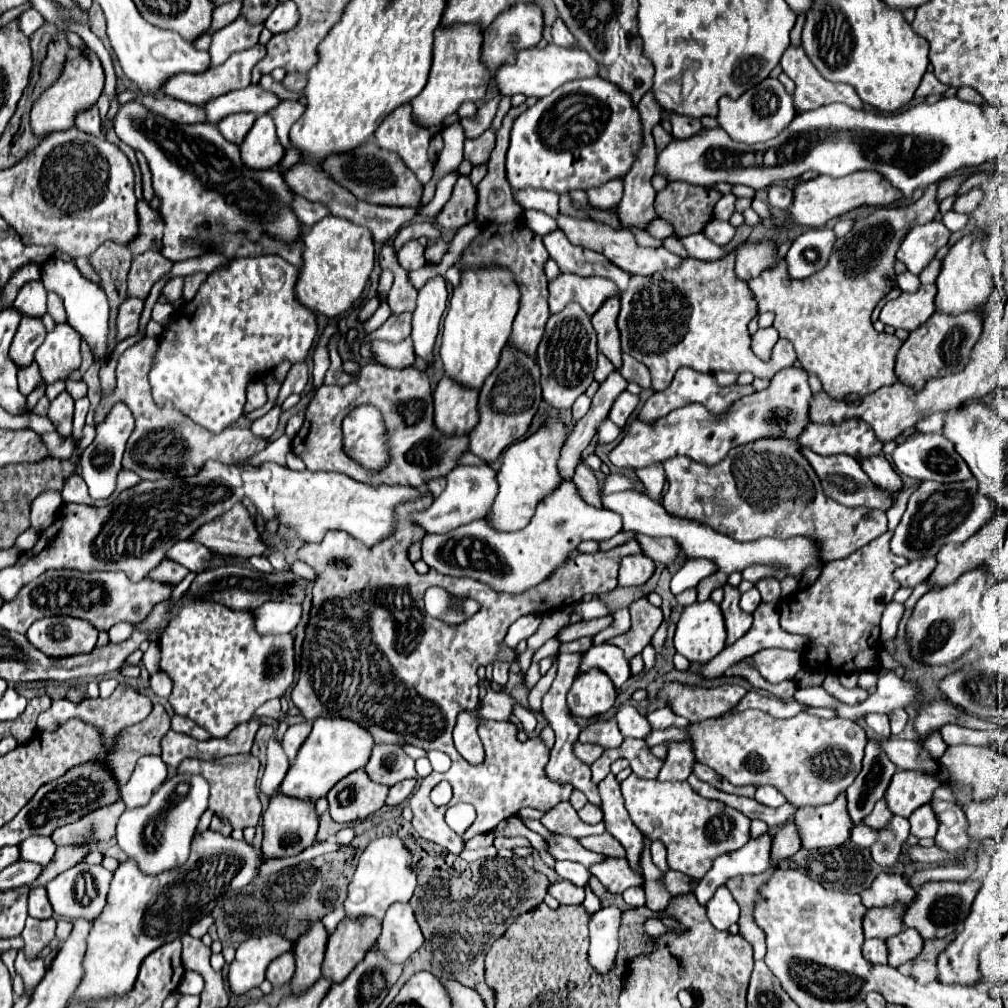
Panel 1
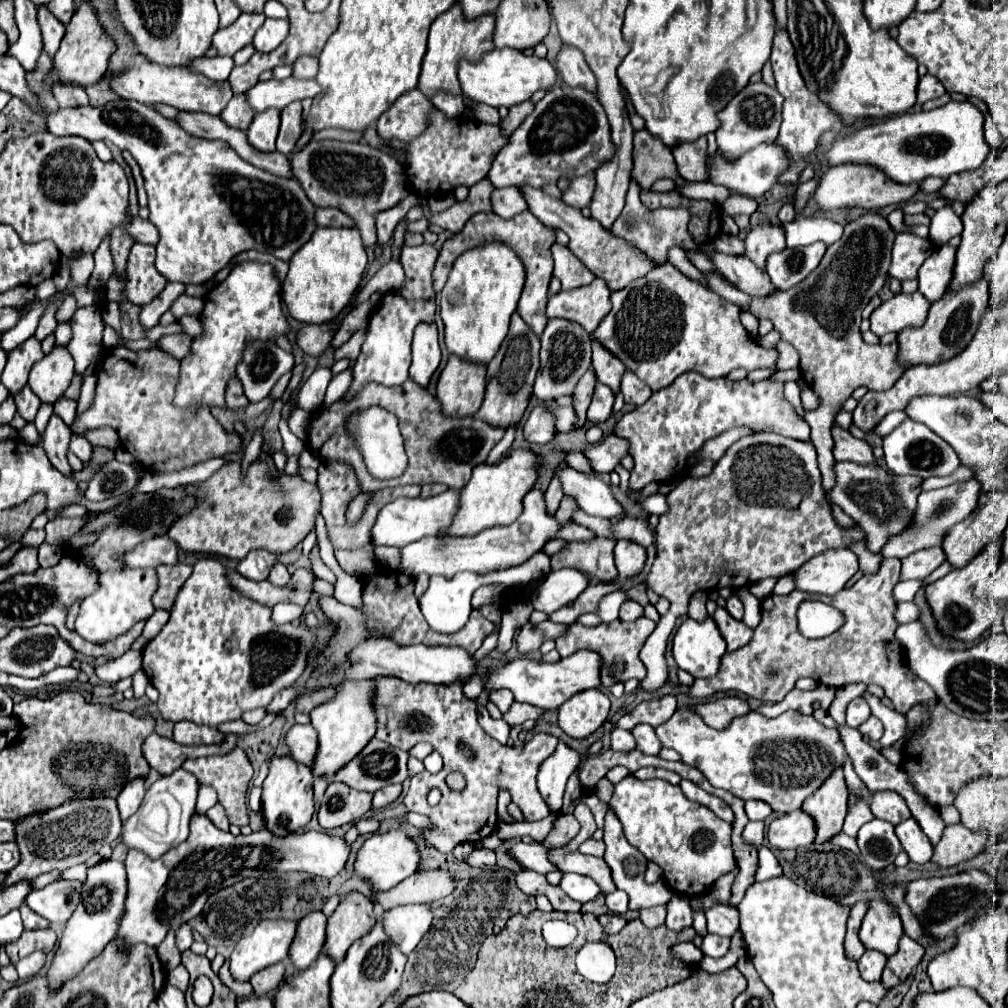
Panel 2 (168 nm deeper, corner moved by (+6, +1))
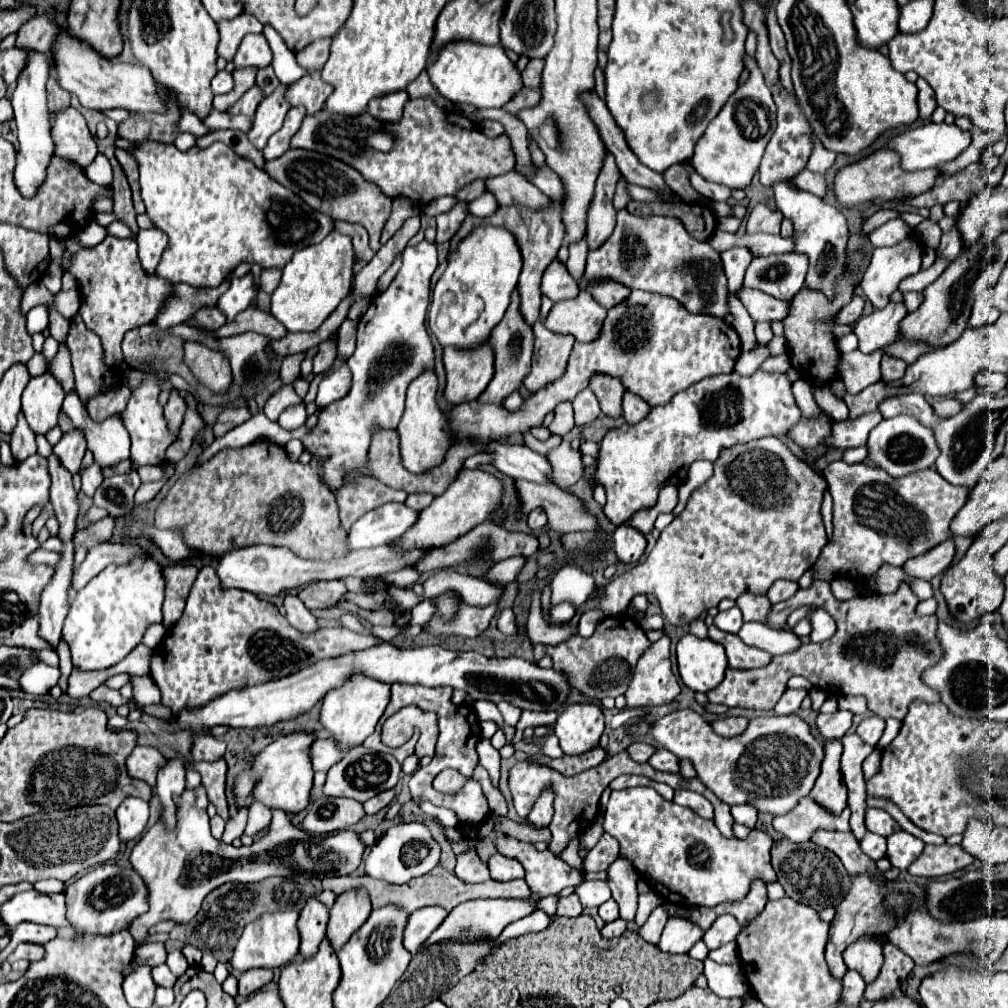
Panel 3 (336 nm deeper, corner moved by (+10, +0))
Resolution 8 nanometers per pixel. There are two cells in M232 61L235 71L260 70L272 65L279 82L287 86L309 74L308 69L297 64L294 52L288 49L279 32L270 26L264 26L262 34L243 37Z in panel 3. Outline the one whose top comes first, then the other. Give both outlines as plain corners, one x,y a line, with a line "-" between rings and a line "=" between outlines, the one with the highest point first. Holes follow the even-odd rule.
264,26
262,35
269,42
272,51
271,65
279,82
288,86
309,74
308,69
303,69
297,64
294,52
288,49
279,32
270,26
=
253,33
243,37
232,61
235,71
247,68
260,70
268,67
272,63
269,42
262,34

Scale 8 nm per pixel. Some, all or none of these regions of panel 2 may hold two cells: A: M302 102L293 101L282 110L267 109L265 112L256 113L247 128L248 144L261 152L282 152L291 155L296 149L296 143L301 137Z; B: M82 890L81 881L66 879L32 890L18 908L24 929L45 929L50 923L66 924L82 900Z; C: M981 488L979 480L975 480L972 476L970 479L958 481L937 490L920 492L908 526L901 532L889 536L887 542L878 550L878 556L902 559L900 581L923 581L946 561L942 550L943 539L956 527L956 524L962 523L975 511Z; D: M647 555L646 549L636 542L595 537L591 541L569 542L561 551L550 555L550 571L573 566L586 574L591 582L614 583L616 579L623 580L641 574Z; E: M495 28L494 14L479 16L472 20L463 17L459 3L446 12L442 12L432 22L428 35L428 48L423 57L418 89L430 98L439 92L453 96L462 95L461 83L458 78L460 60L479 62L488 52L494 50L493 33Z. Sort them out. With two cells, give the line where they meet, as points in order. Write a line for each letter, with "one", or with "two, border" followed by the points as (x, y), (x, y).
A: two, border (280, 110), (279, 126), (275, 139), (276, 150)
B: two, border (24, 903), (37, 912), (49, 923)
C: two, border (941, 545), (919, 549), (902, 559)
D: two, border (616, 541), (613, 548), (613, 563), (618, 578)
E: one

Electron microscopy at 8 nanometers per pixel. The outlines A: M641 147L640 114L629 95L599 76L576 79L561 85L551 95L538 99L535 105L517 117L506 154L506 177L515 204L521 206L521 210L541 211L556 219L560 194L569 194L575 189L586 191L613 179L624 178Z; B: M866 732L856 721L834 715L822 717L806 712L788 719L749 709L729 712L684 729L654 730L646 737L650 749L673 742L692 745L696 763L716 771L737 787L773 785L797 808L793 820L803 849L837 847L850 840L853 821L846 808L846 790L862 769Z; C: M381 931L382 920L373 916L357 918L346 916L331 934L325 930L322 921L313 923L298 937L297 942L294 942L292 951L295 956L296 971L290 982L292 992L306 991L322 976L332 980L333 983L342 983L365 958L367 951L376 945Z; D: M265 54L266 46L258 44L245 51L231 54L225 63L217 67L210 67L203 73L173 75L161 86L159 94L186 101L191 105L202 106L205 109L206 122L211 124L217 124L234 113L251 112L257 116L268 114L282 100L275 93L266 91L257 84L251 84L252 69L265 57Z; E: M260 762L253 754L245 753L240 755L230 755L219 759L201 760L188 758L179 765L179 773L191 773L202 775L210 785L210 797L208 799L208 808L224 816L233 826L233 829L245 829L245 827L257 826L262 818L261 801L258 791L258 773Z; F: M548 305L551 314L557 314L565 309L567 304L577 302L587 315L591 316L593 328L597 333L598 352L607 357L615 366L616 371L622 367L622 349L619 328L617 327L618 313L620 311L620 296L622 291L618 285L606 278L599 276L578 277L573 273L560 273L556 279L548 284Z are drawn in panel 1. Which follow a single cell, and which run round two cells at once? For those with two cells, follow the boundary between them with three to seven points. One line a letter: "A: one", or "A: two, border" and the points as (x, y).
A: two, border (512, 190), (531, 187), (547, 189), (559, 194)
B: two, border (845, 792), (841, 792), (830, 802), (805, 805), (797, 808)
C: two, border (329, 934), (321, 963), (322, 975)
D: two, border (250, 84), (212, 97), (202, 106)
E: one
F: two, border (619, 297), (613, 296), (608, 299), (591, 316)

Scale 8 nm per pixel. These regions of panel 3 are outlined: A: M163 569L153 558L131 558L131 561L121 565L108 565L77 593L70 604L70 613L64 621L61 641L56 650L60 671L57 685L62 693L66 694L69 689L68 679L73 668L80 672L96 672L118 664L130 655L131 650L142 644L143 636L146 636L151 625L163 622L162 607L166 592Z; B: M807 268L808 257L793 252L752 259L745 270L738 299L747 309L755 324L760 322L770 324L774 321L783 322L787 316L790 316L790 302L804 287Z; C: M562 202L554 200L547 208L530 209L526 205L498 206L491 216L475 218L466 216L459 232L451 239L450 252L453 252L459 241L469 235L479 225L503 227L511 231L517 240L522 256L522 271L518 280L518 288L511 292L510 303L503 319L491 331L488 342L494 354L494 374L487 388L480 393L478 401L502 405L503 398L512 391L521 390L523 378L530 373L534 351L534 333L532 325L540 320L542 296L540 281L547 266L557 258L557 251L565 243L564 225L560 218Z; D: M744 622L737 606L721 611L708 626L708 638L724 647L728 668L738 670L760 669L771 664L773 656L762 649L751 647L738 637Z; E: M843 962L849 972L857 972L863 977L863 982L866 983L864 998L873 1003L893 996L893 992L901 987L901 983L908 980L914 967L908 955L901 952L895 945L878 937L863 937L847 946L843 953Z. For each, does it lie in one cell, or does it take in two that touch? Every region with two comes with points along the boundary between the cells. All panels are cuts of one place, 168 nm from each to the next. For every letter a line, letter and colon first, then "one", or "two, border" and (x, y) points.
A: two, border (62, 636), (68, 647), (73, 667)
B: two, border (742, 288), (756, 288), (776, 299), (789, 302)
C: two, border (518, 288), (520, 313), (531, 325)
D: two, border (712, 625), (724, 632), (737, 634)
E: two, border (885, 941), (881, 947), (882, 963), (880, 969), (874, 980), (866, 986)

